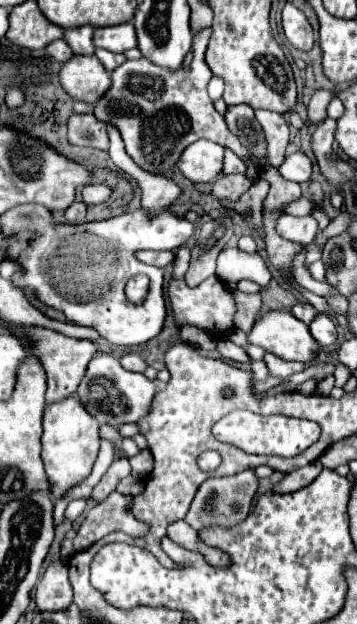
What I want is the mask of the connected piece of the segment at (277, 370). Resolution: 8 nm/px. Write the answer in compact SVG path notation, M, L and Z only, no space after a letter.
M266 353L264 361L266 361L270 373L272 373L274 377L278 377L278 379L284 379L284 377L288 377L288 375L292 375L292 373L298 373L298 371L304 371L304 369L306 369L304 363L284 361L284 359L280 359L280 357L272 355L272 353Z

